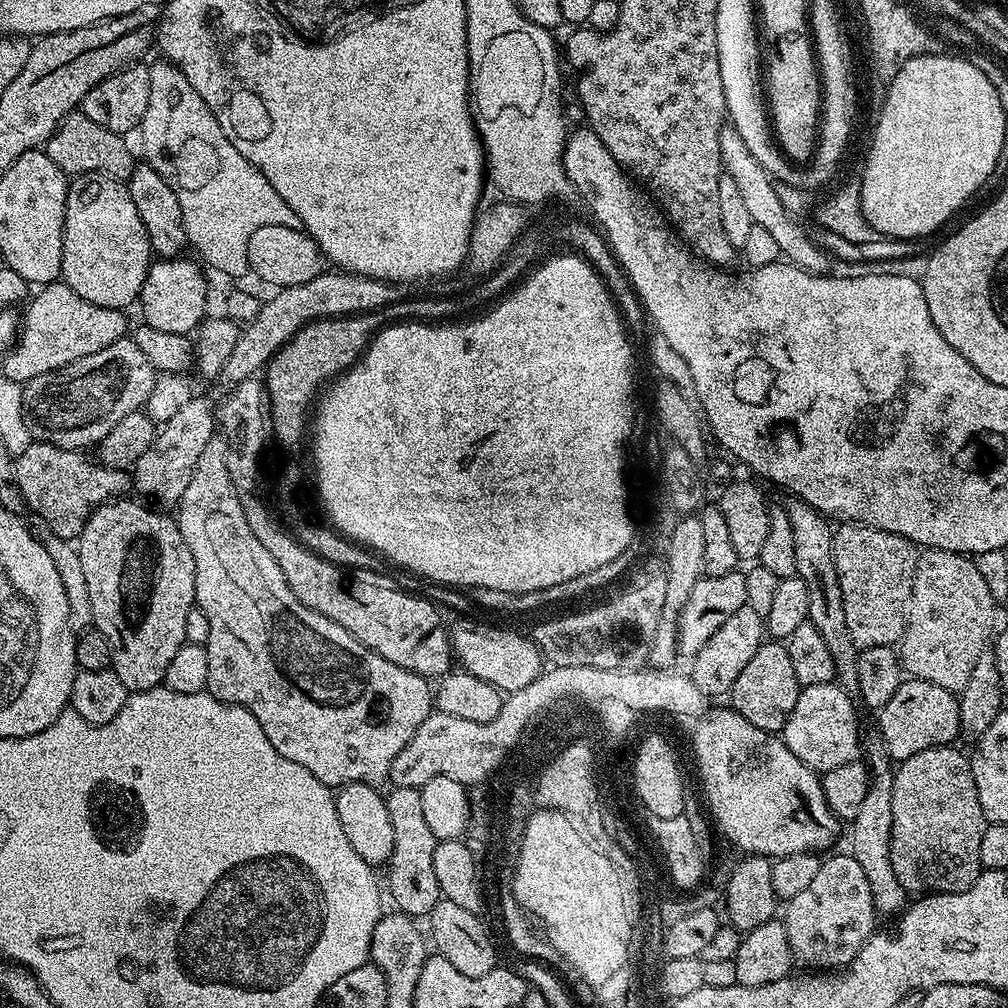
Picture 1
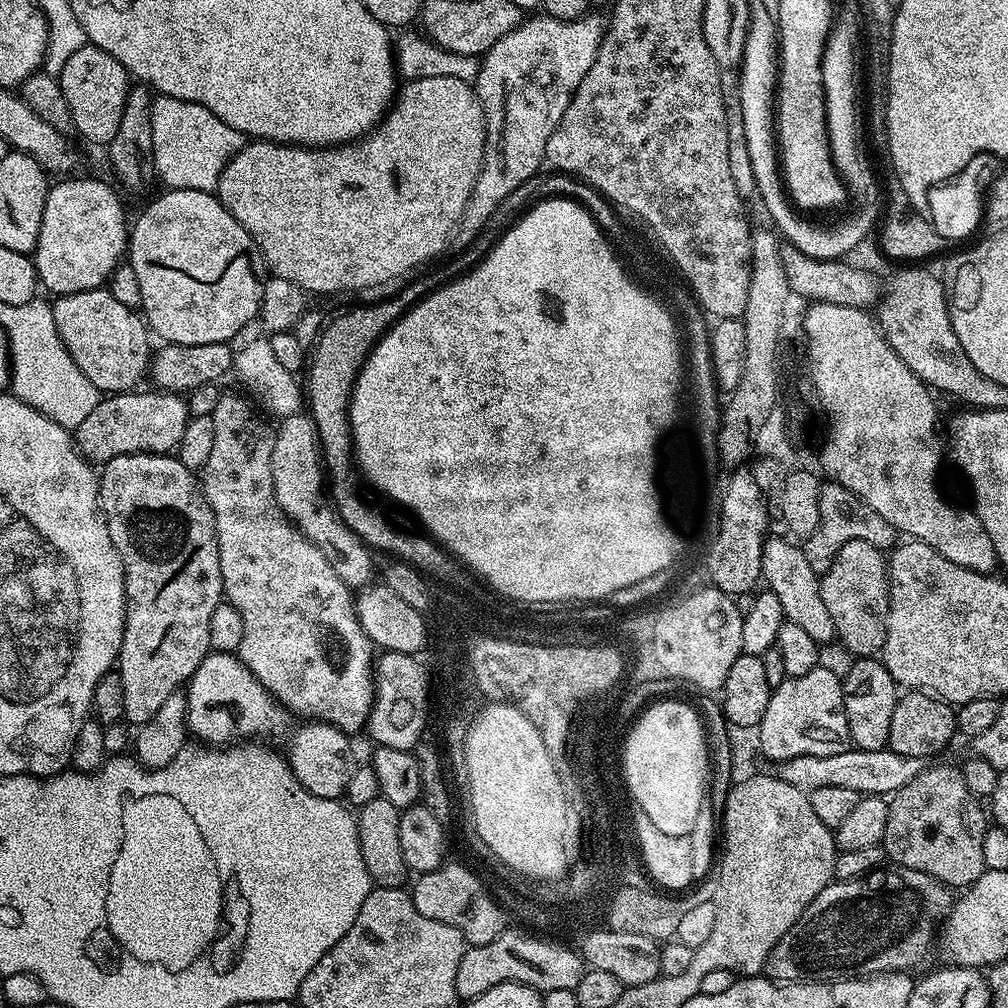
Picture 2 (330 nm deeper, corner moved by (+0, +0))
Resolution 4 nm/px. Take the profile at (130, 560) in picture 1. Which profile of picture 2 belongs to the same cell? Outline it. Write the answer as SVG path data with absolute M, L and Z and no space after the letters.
M139 452L138 454L126 454L118 458L110 458L102 465L102 471L98 476L100 482L100 509L110 530L110 538L114 542L114 550L118 550L118 558L122 558L124 567L124 633L122 634L122 646L118 657L118 671L122 678L122 702L124 703L124 720L129 725L139 726L150 722L154 714L170 698L170 694L181 691L191 680L194 670L208 657L210 651L210 617L214 615L214 606L222 602L224 583L222 582L222 566L218 558L218 534L214 514L208 500L204 496L204 489L197 473L186 467L182 461L172 454L159 452Z

